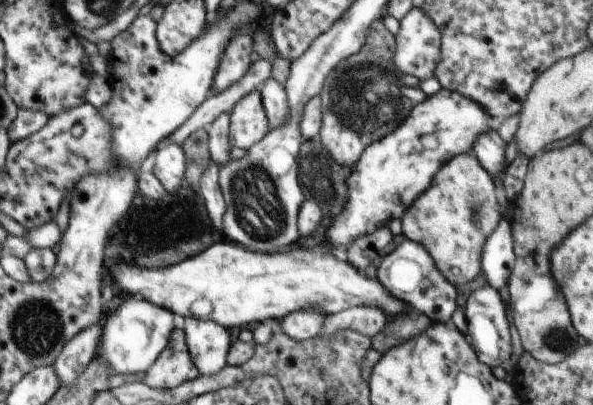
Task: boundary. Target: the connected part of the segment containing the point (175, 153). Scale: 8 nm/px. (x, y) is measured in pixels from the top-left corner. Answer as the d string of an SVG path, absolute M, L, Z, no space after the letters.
M173 142L160 145L156 150L153 173L166 191L178 191L184 180L185 152L183 147Z

